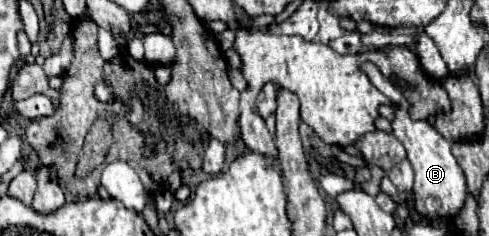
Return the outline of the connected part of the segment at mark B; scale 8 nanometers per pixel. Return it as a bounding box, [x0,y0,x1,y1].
[361,64,467,218]

